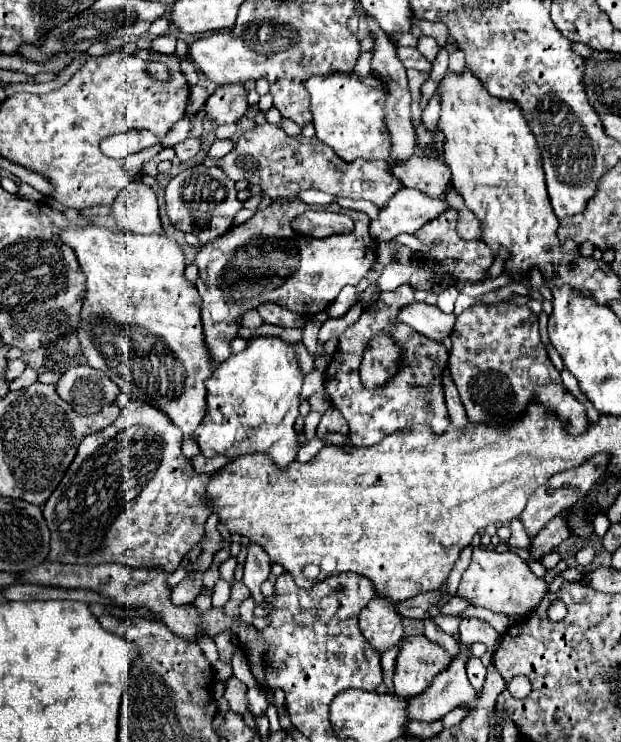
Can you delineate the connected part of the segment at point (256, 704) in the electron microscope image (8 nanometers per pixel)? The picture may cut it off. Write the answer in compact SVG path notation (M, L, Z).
M248 686L248 702L250 702L250 712L254 716L264 714L264 710L270 706L266 694L262 692L260 686Z

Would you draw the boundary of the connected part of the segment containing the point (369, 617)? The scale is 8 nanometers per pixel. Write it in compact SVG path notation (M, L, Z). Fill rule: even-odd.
M374 596L360 612L360 630L378 652L386 652L390 646L398 644L404 634L404 624L402 616L396 612L396 602Z

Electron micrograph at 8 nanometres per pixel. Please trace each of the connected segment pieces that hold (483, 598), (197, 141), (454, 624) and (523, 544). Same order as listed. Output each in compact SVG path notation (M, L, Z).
M474 548L472 550L472 562L466 568L458 596L468 598L474 606L484 606L494 612L504 612L504 614L514 614L514 616L524 616L532 606L538 606L544 594L548 592L544 580L536 578L528 564L511 551L497 552L496 550L486 550L486 548Z
M186 138L186 140L182 140L180 144L174 146L176 156L178 156L180 160L184 160L184 162L196 158L198 152L200 152L200 148L202 148L202 138Z
M438 614L438 616L434 618L434 622L436 622L446 634L454 636L454 634L458 632L458 626L460 626L460 622L462 622L462 616L446 616L446 614Z
M512 520L510 522L510 530L512 530L512 536L510 536L510 546L520 546L524 550L530 548L530 536L526 534L524 526L520 524L520 520Z

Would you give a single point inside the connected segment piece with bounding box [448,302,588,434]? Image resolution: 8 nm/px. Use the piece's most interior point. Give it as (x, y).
(498, 362)

